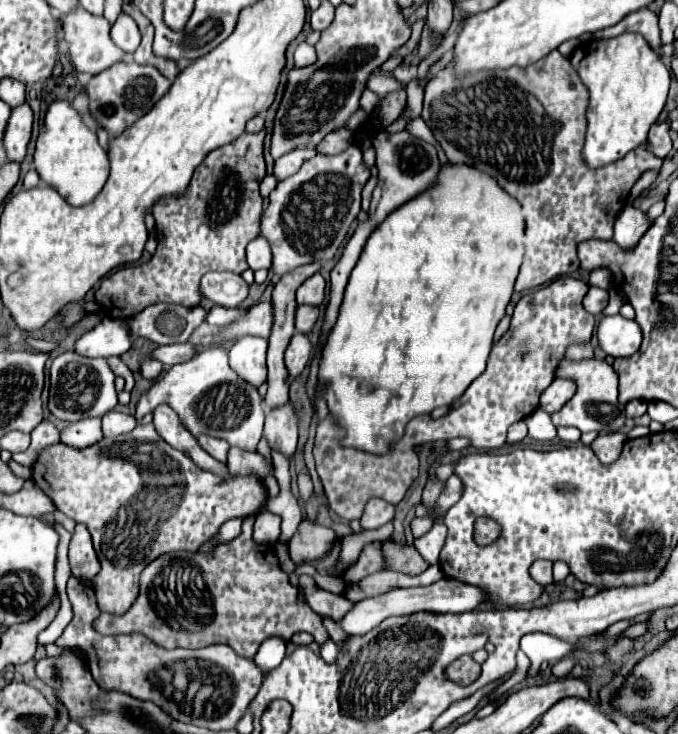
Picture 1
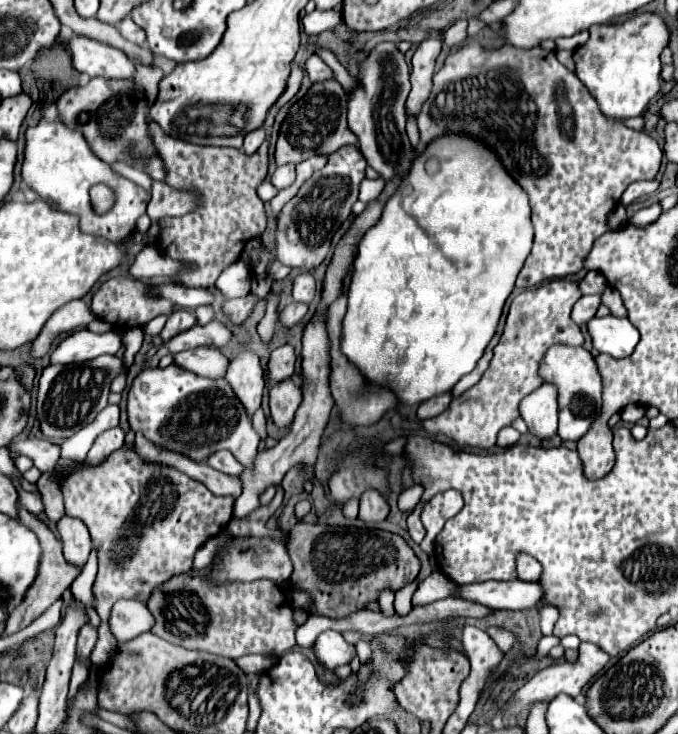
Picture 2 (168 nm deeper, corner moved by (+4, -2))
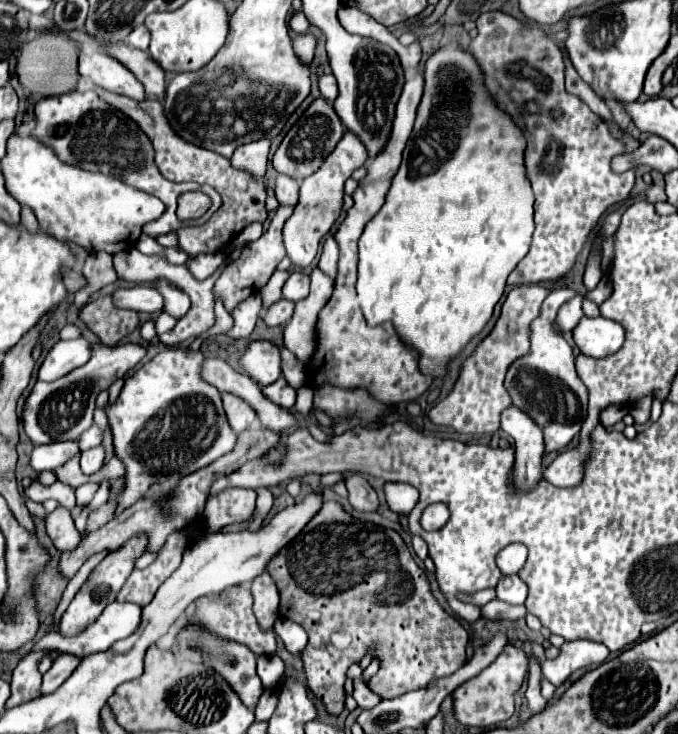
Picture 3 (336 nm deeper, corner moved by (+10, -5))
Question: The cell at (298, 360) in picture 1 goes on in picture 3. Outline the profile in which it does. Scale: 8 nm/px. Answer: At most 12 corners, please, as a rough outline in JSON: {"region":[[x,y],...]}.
{"region":[[252,342],[240,358],[258,384],[280,378],[280,348]]}

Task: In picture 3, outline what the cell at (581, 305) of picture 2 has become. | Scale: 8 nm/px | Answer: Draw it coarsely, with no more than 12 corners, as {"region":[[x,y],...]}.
{"region":[[584,296],[560,306],[556,324],[572,332],[584,316]]}

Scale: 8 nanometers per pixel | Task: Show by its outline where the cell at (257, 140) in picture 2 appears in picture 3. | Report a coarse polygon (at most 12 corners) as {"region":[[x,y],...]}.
{"region":[[270,140],[238,146],[230,160],[260,180]]}

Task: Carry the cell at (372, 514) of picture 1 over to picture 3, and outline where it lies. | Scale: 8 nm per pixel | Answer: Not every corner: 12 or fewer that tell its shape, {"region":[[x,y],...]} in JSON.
{"region":[[360,474],[344,482],[354,510],[376,512],[374,488]]}

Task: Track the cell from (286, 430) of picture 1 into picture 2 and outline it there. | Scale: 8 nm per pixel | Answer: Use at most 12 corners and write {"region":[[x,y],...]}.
{"region":[[290,377],[272,385],[270,413],[290,427],[302,389]]}

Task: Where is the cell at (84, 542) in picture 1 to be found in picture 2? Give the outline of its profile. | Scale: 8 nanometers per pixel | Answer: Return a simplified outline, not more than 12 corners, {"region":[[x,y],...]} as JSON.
{"region":[[64,515],[58,533],[68,563],[84,567],[92,549],[80,519]]}

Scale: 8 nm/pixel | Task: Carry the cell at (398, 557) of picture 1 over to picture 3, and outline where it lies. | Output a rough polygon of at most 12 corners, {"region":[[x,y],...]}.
{"region":[[324,502],[272,558],[306,684],[348,666],[396,698],[452,676],[468,632],[400,534]]}

